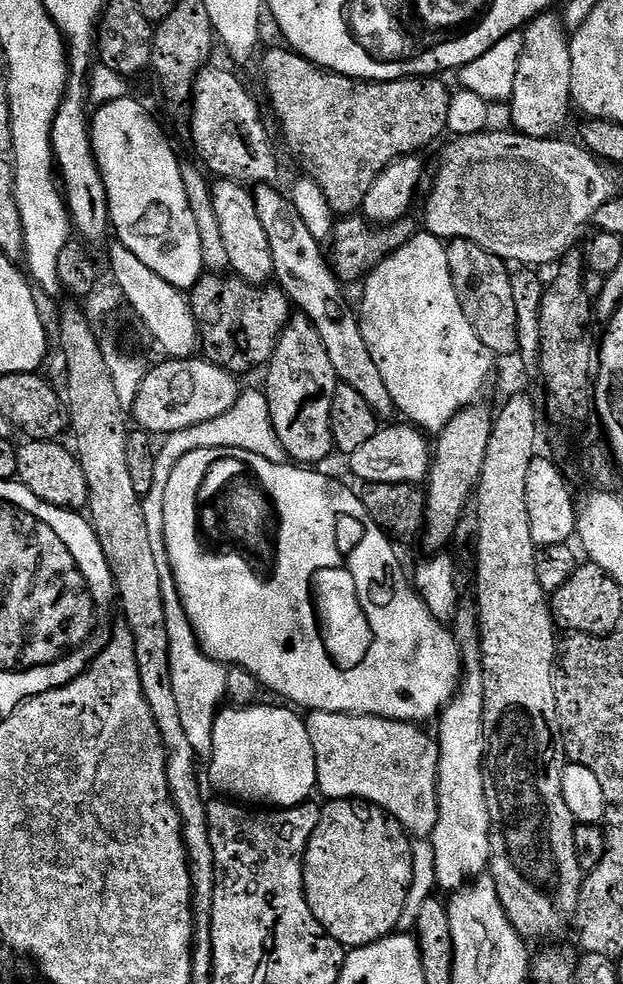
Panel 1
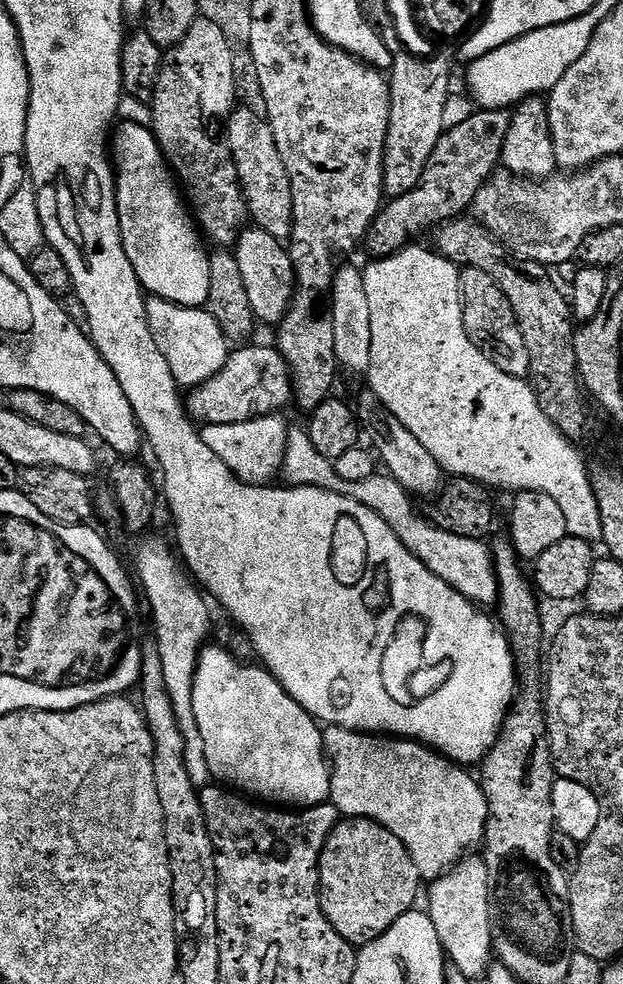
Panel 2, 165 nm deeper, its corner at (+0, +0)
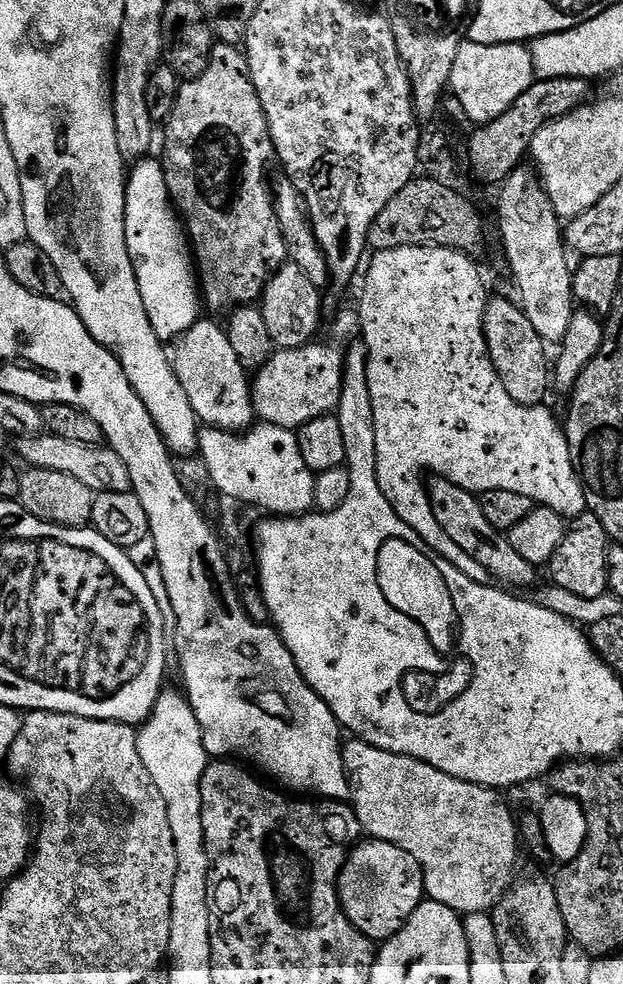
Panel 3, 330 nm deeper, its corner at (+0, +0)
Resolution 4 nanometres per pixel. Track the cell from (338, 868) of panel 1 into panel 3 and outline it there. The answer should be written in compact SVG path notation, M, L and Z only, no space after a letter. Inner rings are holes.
M371 838L361 839L349 851L336 883L336 892L340 896L344 917L357 932L373 942L383 942L398 934L410 914L414 914L426 899L424 872L418 862L414 862L406 850Z

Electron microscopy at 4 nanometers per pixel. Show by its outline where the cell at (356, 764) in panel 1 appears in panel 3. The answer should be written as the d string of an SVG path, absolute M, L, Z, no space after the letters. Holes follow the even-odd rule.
M352 738L343 745L344 750L344 769L348 775L348 791L350 793L351 803L356 810L356 817L360 823L361 829L371 839L381 840L382 842L390 842L394 846L398 846L402 850L406 850L406 854L410 854L410 858L414 858L414 862L418 862L418 866L424 872L424 891L427 899L434 902L442 902L442 906L450 906L456 912L461 914L488 914L495 908L496 903L503 898L504 893L512 887L516 872L516 848L518 852L518 820L508 809L508 804L503 800L501 793L494 788L484 788L481 784L471 784L465 780L454 778L450 774L442 774L442 770L438 770L434 766L430 766L426 762L422 762L418 758L410 758L402 754L390 754L390 750L378 750L378 746L370 746L364 740Z

